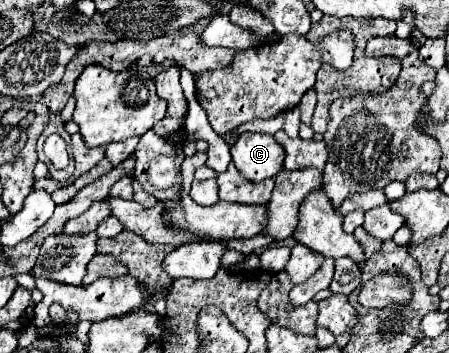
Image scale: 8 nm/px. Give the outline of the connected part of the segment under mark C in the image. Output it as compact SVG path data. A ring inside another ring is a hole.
M245 132L231 146L233 164L251 182L273 178L283 168L285 150L271 134Z

